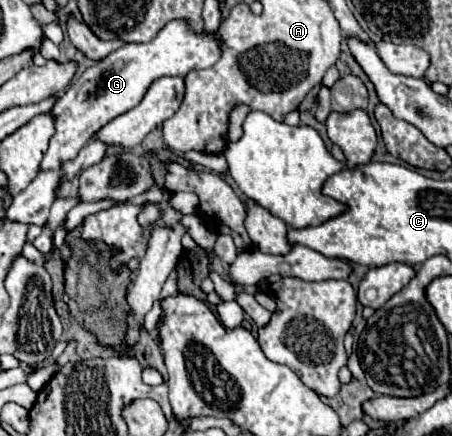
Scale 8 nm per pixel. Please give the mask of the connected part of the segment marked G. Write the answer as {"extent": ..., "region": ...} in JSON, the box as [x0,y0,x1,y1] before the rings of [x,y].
{"extent":[40,19,220,169],"region":[[[174,19],[166,23],[150,43],[128,43],[112,51],[108,57],[86,69],[78,81],[56,101],[52,109],[56,117],[56,133],[50,139],[50,147],[40,169],[58,169],[64,161],[74,159],[82,145],[86,145],[98,129],[102,129],[114,117],[136,107],[156,79],[184,77],[188,71],[212,67],[216,59],[220,59],[218,31],[198,33],[188,25],[186,19]]]}

